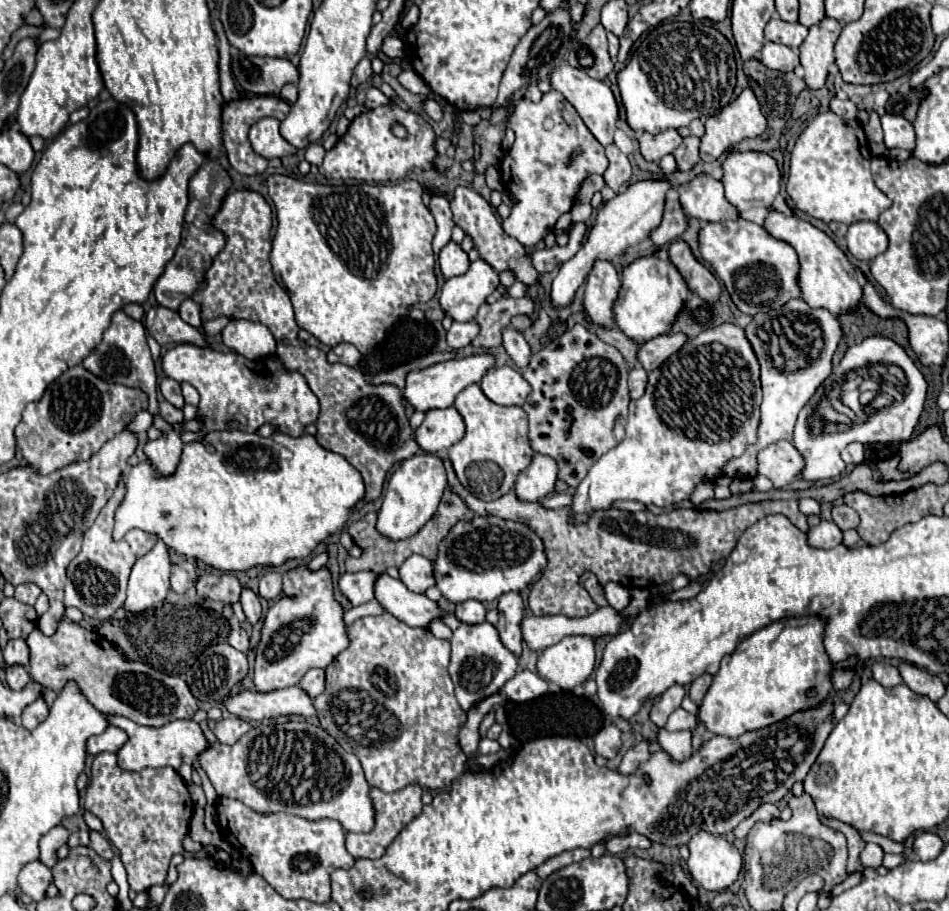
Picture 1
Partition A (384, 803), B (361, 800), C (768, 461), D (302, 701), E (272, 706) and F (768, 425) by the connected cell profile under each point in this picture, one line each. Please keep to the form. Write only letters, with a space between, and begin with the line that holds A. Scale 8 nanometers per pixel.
A
B
C
D E
F

